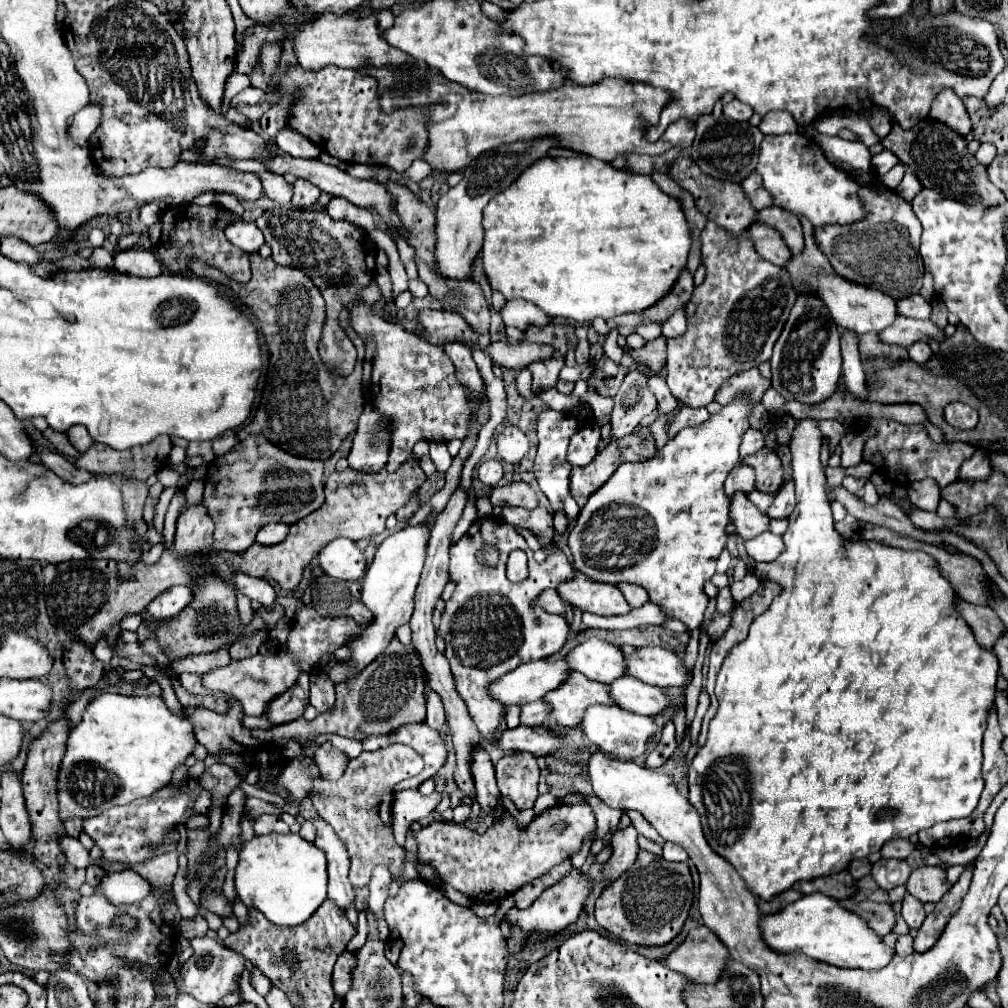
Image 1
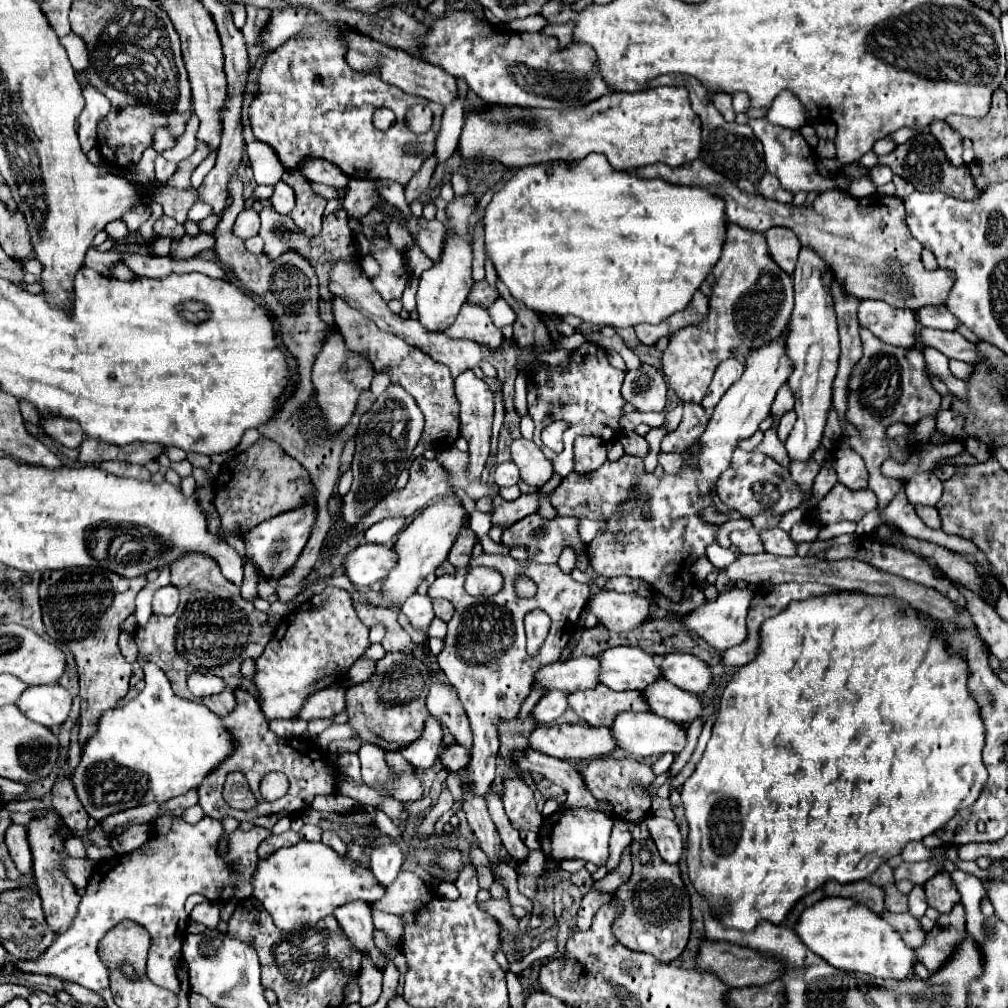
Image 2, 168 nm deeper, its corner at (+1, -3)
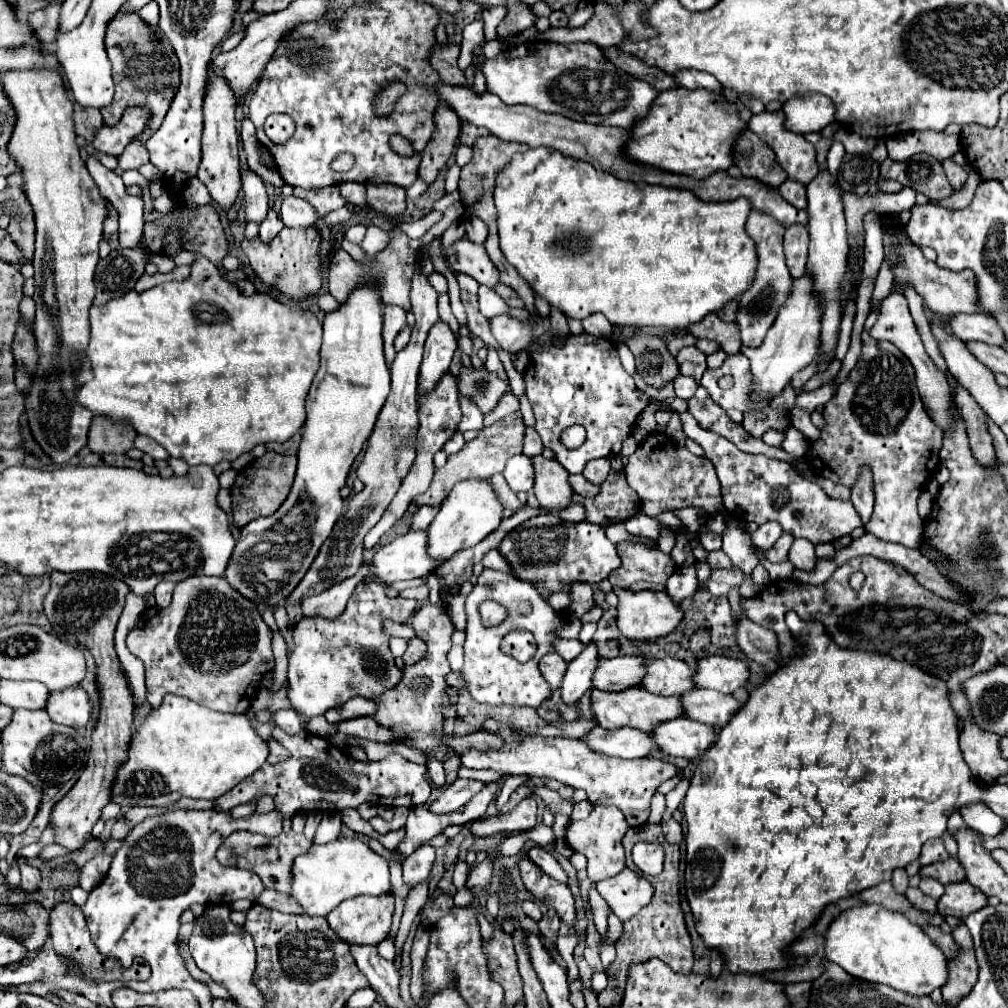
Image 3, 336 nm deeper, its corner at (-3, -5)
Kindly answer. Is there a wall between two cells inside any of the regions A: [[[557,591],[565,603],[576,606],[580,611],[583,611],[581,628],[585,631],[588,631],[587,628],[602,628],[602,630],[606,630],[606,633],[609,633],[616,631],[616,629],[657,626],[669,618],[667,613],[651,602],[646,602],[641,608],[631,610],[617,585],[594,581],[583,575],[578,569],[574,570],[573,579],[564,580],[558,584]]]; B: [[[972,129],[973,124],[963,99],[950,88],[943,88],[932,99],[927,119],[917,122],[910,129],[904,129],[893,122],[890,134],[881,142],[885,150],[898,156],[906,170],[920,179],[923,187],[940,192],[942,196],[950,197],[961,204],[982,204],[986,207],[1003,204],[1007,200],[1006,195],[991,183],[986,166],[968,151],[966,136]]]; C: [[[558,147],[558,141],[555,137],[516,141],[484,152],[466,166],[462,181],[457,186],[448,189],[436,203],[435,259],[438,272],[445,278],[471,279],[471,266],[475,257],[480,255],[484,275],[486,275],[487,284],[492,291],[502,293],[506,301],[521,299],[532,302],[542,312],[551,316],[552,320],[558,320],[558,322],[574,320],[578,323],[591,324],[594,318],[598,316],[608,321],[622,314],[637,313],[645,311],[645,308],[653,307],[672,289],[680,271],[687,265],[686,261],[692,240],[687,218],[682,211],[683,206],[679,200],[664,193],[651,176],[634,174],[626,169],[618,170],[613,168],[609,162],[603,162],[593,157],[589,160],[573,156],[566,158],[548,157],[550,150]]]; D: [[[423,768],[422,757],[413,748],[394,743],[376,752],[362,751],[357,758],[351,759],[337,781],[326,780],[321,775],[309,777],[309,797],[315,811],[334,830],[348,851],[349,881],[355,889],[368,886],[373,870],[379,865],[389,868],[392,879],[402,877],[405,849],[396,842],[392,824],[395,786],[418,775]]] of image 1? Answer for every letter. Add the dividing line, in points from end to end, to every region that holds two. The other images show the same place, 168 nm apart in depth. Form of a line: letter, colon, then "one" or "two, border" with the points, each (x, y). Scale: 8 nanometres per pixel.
A: two, border (583, 611), (589, 611), (598, 615), (613, 615), (631, 611)
B: two, border (928, 118), (943, 122), (965, 137)
C: two, border (547, 157), (538, 159), (484, 206), (481, 220), (483, 237), (479, 254)
D: one

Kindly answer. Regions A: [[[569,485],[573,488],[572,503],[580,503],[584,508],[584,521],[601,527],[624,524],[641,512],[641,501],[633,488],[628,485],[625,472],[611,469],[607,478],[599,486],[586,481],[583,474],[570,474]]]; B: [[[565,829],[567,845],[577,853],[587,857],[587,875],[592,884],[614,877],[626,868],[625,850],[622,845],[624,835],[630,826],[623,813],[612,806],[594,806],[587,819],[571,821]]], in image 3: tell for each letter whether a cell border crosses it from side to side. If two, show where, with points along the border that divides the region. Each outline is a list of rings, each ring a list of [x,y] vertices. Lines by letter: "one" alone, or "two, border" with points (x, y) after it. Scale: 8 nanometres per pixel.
A: two, border (598, 486), (598, 491), (592, 496), (585, 496), (574, 492)
B: one

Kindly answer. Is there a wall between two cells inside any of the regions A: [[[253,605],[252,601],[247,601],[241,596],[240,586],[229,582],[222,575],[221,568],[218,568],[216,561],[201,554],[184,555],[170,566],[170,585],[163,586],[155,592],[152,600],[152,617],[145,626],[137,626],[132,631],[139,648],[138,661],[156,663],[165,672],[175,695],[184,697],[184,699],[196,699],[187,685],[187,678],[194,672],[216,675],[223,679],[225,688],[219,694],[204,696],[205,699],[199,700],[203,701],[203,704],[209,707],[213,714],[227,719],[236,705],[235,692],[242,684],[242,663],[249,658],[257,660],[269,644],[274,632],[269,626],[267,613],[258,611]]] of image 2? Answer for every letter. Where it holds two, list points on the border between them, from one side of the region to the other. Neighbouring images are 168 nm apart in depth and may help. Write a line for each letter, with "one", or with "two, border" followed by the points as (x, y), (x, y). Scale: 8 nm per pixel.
A: two, border (170, 585), (178, 591), (179, 600), (176, 609), (169, 615), (153, 615)

